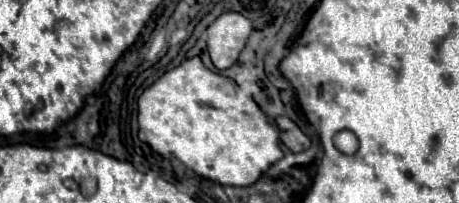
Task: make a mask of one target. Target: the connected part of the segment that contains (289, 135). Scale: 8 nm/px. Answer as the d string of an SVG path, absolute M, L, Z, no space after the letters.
M277 117L275 123L277 123L279 129L281 129L279 139L281 139L281 143L283 143L289 151L299 153L299 151L309 149L309 145L311 145L309 137L307 137L289 117Z

